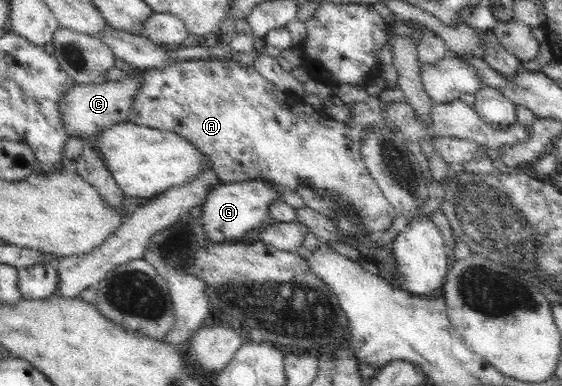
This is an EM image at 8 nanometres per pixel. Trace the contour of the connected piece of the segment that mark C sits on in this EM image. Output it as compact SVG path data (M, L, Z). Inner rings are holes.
M138 70L133 74L125 74L119 81L107 80L106 83L75 84L57 105L66 134L70 138L78 137L84 140L96 135L106 126L128 122L129 107L142 80L143 72Z

